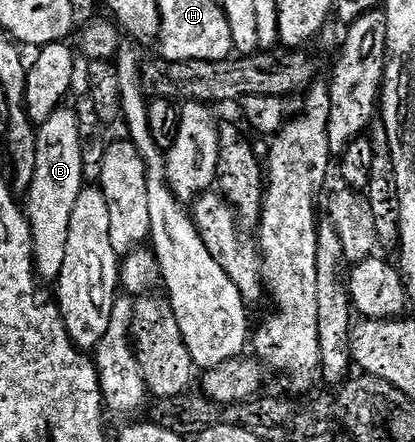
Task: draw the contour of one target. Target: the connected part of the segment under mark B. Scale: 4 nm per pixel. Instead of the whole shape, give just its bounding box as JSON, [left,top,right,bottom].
[27,107,87,282]

